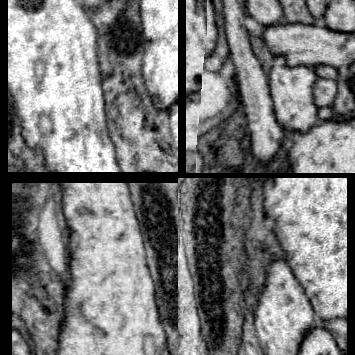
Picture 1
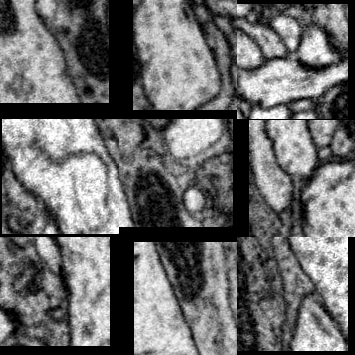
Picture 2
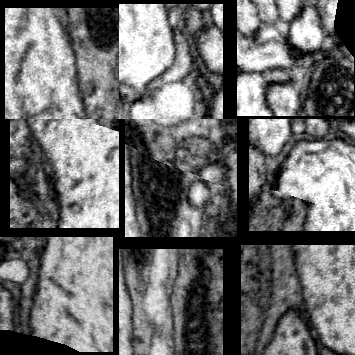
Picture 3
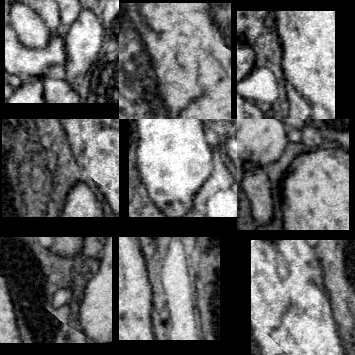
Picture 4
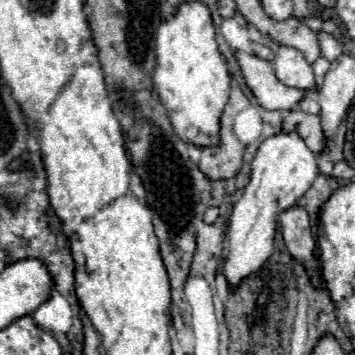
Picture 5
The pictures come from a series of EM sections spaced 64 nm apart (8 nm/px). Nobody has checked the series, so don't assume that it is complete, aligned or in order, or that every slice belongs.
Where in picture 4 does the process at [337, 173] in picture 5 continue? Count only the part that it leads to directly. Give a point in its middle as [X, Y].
[312, 138]

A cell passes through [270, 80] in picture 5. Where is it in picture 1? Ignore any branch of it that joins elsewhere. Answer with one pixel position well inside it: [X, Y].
[302, 46]

